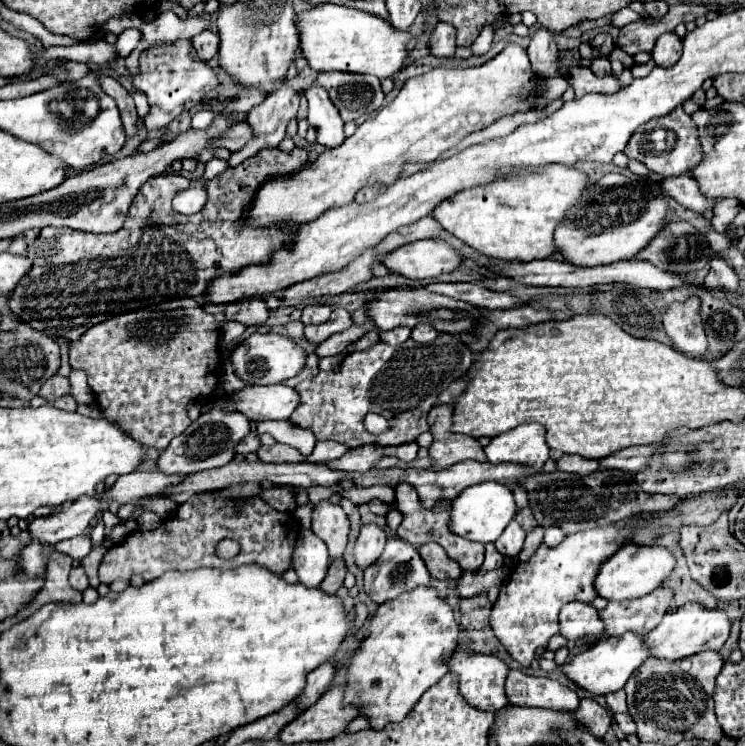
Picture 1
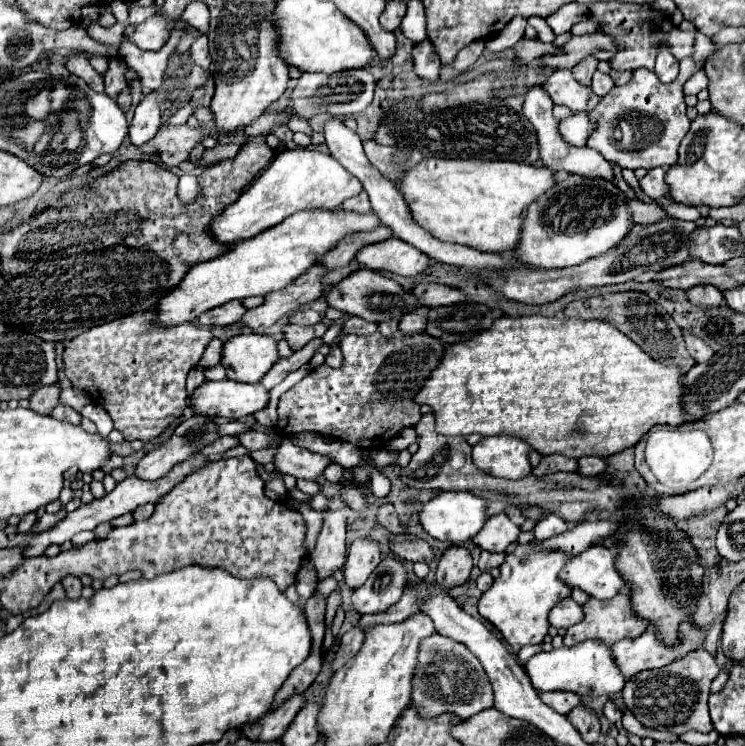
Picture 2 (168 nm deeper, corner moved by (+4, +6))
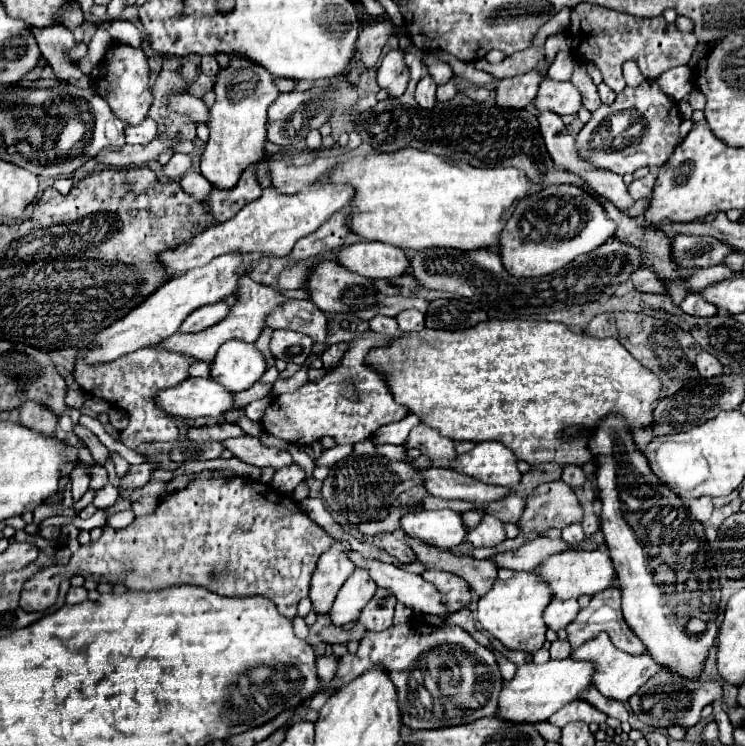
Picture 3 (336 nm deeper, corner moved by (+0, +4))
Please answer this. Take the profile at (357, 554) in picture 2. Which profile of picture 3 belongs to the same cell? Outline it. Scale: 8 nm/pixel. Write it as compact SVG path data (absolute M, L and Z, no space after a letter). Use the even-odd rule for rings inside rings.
M356 567L356 571L342 585L342 589L330 609L332 623L338 627L354 623L358 619L362 607L372 599L374 591L376 591L376 585L370 579L370 575L364 569Z

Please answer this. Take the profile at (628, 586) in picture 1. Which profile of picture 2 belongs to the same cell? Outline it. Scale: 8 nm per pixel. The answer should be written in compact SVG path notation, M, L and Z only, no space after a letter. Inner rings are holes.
M602 545L570 557L558 577L568 587L578 587L596 599L610 599L626 585L614 567L614 553Z

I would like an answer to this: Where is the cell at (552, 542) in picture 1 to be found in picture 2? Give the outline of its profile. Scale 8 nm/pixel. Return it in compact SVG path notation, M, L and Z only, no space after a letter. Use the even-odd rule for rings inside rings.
M552 513L542 523L536 525L534 533L536 533L536 539L538 541L544 541L544 539L550 539L550 537L554 537L558 533L564 533L566 529L568 529L568 523L562 517L558 517L558 515Z

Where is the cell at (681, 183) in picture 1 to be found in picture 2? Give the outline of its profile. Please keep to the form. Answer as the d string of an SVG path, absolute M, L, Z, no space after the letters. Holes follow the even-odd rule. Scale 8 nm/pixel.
M664 167L650 169L650 171L646 173L646 177L640 179L640 189L642 189L650 199L668 195L668 187L666 187L666 183L664 183L664 175L666 175L666 169L664 169Z

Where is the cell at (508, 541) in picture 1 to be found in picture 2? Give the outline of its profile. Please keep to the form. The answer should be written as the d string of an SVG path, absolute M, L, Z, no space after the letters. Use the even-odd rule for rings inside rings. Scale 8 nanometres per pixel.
M504 513L492 515L486 519L484 527L474 535L474 543L490 553L504 553L510 543L514 543L520 535L518 525L514 525Z

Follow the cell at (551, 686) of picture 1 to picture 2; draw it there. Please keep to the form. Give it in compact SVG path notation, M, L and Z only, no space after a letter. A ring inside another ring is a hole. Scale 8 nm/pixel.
M552 691L552 693L540 693L540 699L554 711L562 713L562 715L568 715L574 707L582 705L582 699L580 695L574 695L574 693L564 693L564 691Z

